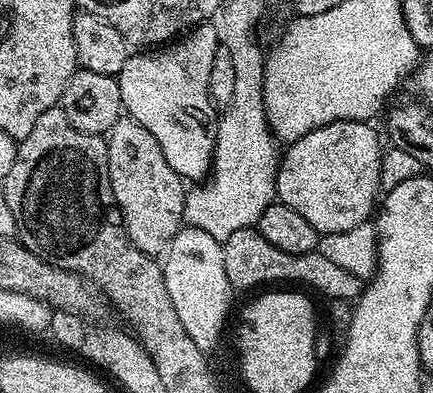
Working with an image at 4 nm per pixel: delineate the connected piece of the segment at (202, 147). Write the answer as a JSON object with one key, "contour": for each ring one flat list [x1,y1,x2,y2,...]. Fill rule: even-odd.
{"contour":[[213,23,199,24,165,46,138,50,127,55,124,66,116,77,125,115,140,122,140,126,144,126,144,130,148,130,148,134,152,134,152,138,160,142,160,150,164,150,168,166,172,166,172,170,176,170,176,174,186,182,205,181,212,171,216,109,208,94,208,70,212,70,212,58,216,58,219,46]]}

